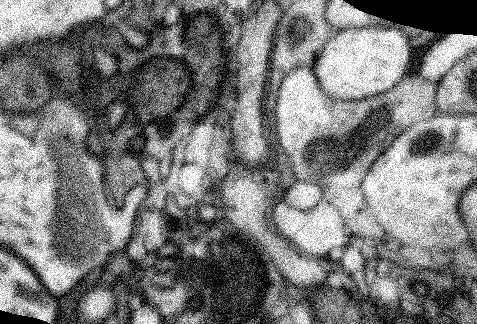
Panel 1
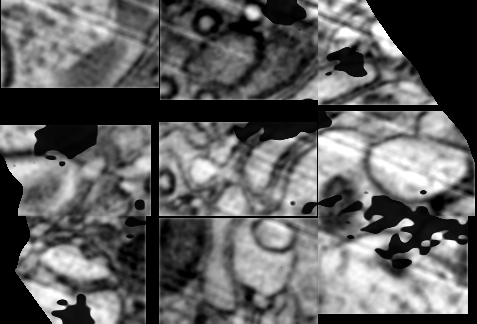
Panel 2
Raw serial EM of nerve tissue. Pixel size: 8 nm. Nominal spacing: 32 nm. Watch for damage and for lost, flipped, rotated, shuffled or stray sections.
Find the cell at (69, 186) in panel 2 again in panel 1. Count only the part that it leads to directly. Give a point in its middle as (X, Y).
(93, 306)

